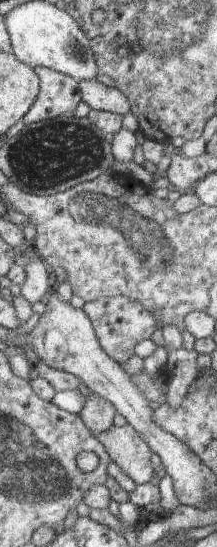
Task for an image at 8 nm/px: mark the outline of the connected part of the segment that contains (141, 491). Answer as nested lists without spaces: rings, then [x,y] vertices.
[[[153,481],[136,484],[129,497],[130,501],[140,509],[140,519],[137,523],[140,527],[168,516],[161,505],[161,488]]]

